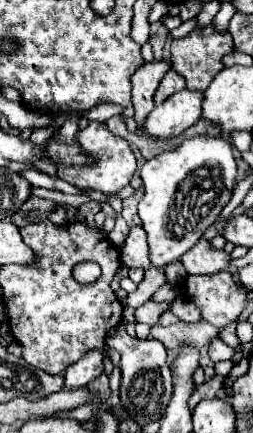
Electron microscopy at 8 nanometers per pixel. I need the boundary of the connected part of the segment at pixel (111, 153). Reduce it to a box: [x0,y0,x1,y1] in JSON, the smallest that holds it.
[57,121,137,194]

